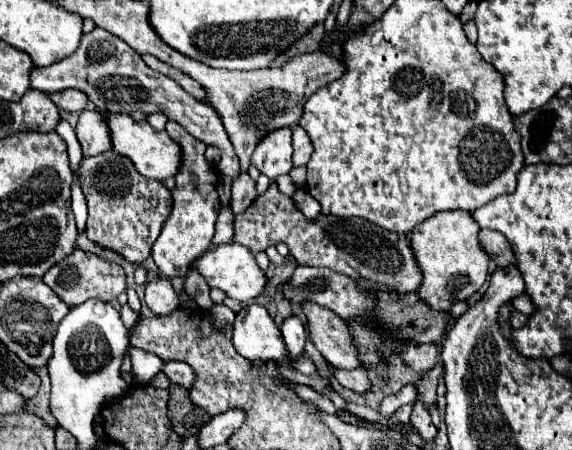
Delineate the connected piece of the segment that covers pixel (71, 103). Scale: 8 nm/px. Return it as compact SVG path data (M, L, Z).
M62 90L62 92L58 92L58 94L50 94L50 100L58 106L58 108L62 108L62 110L84 110L86 106L88 106L88 98L86 98L86 94L82 94L82 92L78 92L78 90Z

